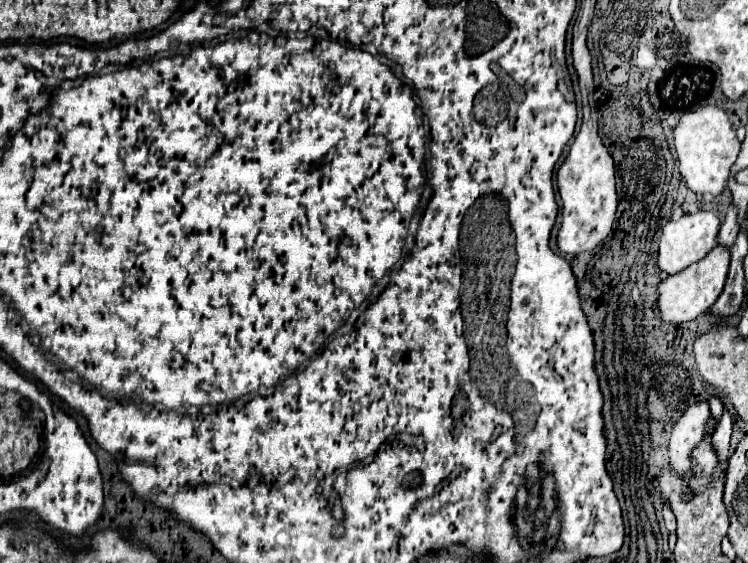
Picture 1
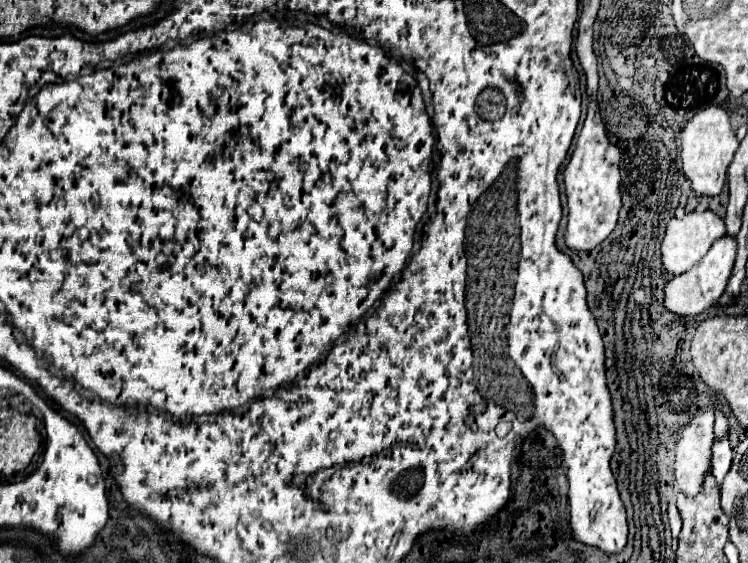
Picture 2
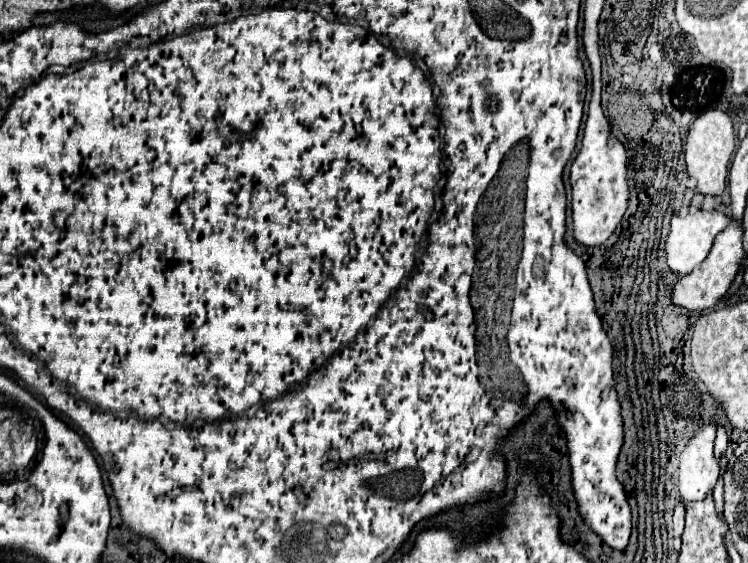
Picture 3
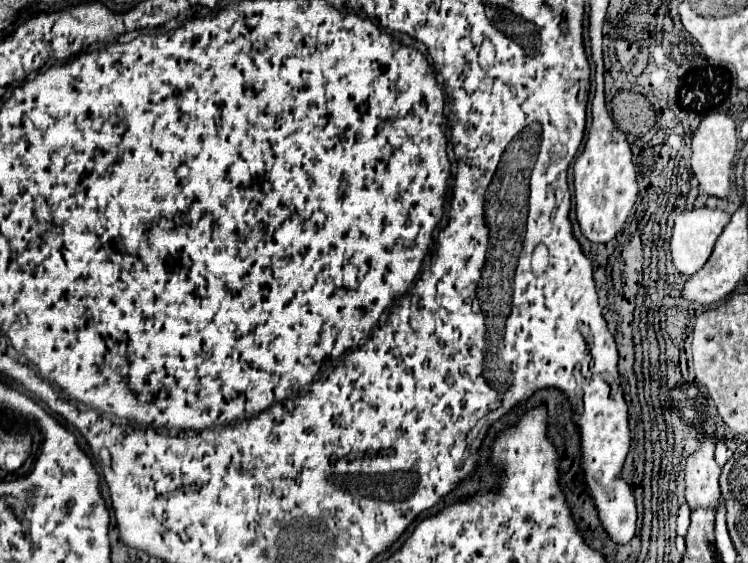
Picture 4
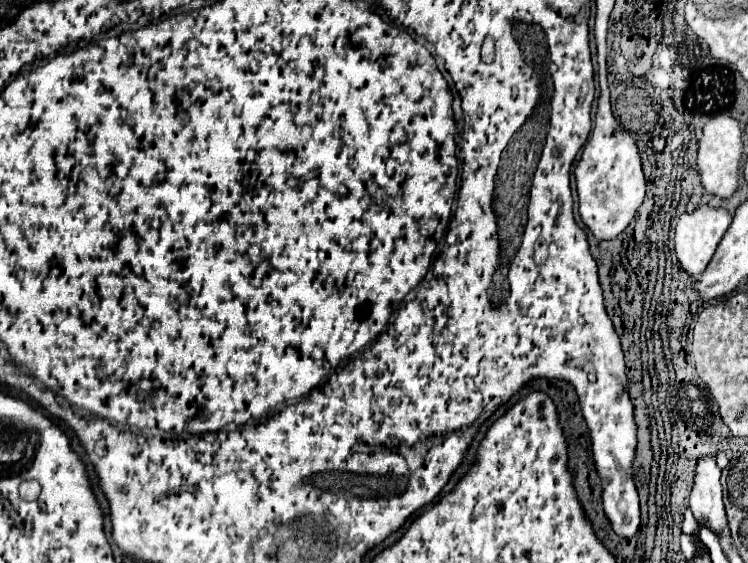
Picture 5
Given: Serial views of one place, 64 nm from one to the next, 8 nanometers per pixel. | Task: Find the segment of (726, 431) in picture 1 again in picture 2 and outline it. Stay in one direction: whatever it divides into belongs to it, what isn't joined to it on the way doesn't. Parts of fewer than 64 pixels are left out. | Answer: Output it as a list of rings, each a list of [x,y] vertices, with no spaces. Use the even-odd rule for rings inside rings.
[[[728,438],[724,440],[714,440],[714,446],[712,446],[712,474],[716,476],[716,484],[721,487],[721,484],[730,468],[730,462],[732,462],[732,448],[728,444]]]

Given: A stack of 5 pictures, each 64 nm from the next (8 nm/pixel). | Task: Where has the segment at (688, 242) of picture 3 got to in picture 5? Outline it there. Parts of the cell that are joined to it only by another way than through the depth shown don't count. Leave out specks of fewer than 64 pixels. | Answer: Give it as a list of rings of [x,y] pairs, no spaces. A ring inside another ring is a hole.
[[[700,206],[694,212],[686,212],[680,216],[678,226],[676,226],[676,256],[678,262],[682,264],[682,268],[690,274],[690,276],[700,276],[706,266],[710,264],[720,240],[724,238],[726,230],[732,224],[732,214],[726,208],[710,208],[710,206]]]

